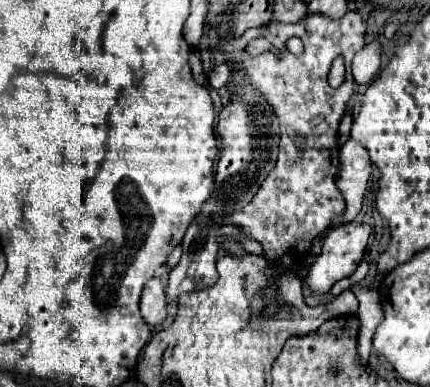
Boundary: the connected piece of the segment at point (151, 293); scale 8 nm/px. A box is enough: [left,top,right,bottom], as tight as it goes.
[141,278,167,326]

